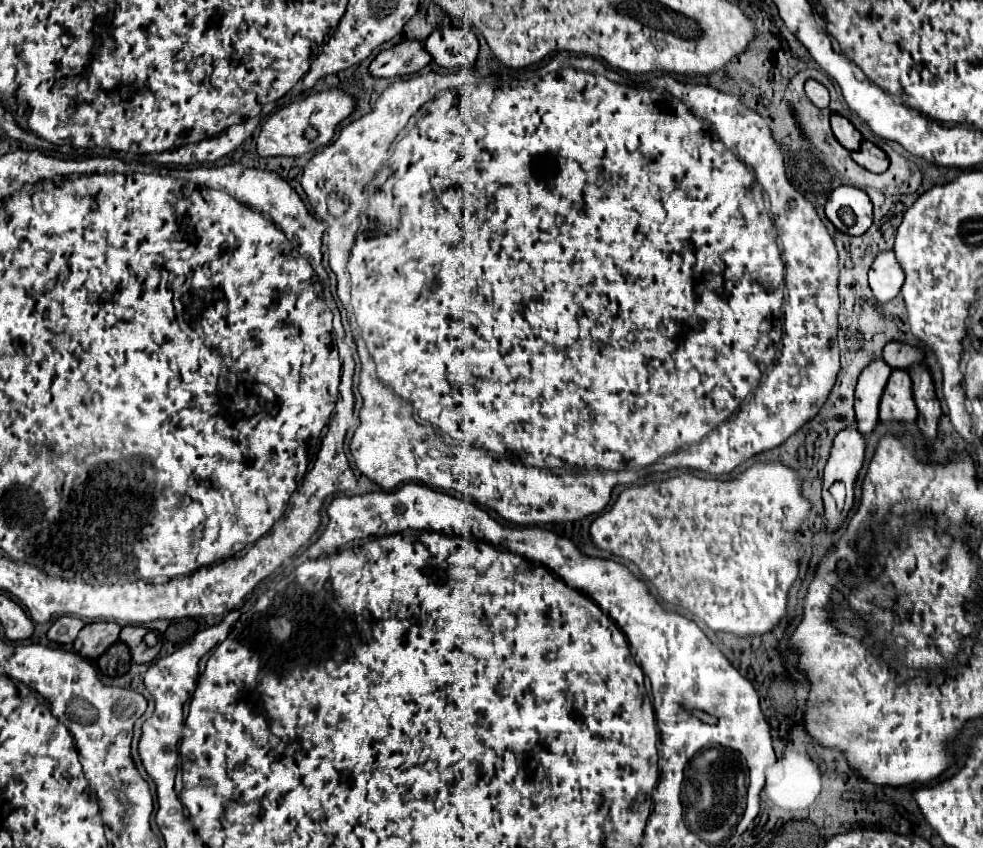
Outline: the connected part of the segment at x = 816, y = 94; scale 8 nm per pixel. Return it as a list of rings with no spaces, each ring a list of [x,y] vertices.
[[[809,79],[805,83],[805,93],[807,93],[807,97],[811,99],[813,105],[817,105],[817,107],[829,107],[829,91],[819,81]]]

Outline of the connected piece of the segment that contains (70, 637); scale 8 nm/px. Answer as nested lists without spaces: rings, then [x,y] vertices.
[[[63,615],[63,617],[59,617],[59,619],[53,621],[53,625],[51,625],[47,637],[49,637],[51,641],[55,641],[55,643],[69,645],[69,643],[75,641],[75,637],[77,637],[77,633],[81,631],[83,625],[85,625],[85,623],[83,623],[81,619]]]

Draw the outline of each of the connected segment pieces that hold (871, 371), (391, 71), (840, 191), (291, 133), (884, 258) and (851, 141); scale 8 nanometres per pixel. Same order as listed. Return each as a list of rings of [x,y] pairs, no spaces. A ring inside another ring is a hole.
[[[883,359],[871,361],[859,375],[859,383],[855,389],[855,413],[857,413],[857,429],[863,435],[871,433],[879,421],[877,407],[889,375],[891,367],[887,367]]]
[[[405,39],[403,43],[381,51],[373,59],[369,71],[375,77],[397,77],[397,75],[409,75],[421,71],[429,61],[431,55],[427,55],[421,41]]]
[[[841,185],[831,193],[825,215],[847,235],[863,235],[873,225],[873,205],[869,195],[851,185]]]
[[[327,89],[321,93],[313,93],[301,101],[295,101],[275,115],[271,115],[257,137],[257,153],[261,157],[277,157],[277,155],[303,155],[327,145],[333,135],[335,127],[345,121],[357,105],[357,97],[349,95],[343,89]]]
[[[883,251],[875,257],[871,269],[869,269],[869,285],[873,289],[873,295],[879,303],[891,301],[905,281],[905,273],[895,259],[893,251]]]
[[[831,113],[831,129],[837,137],[837,141],[849,149],[849,151],[857,151],[861,145],[861,133],[851,125],[849,119],[841,117],[839,113]]]

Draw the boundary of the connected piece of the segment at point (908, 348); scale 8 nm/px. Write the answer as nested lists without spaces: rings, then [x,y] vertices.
[[[891,341],[883,347],[883,359],[893,367],[893,369],[909,369],[913,363],[923,361],[923,347],[913,347],[907,343]]]

